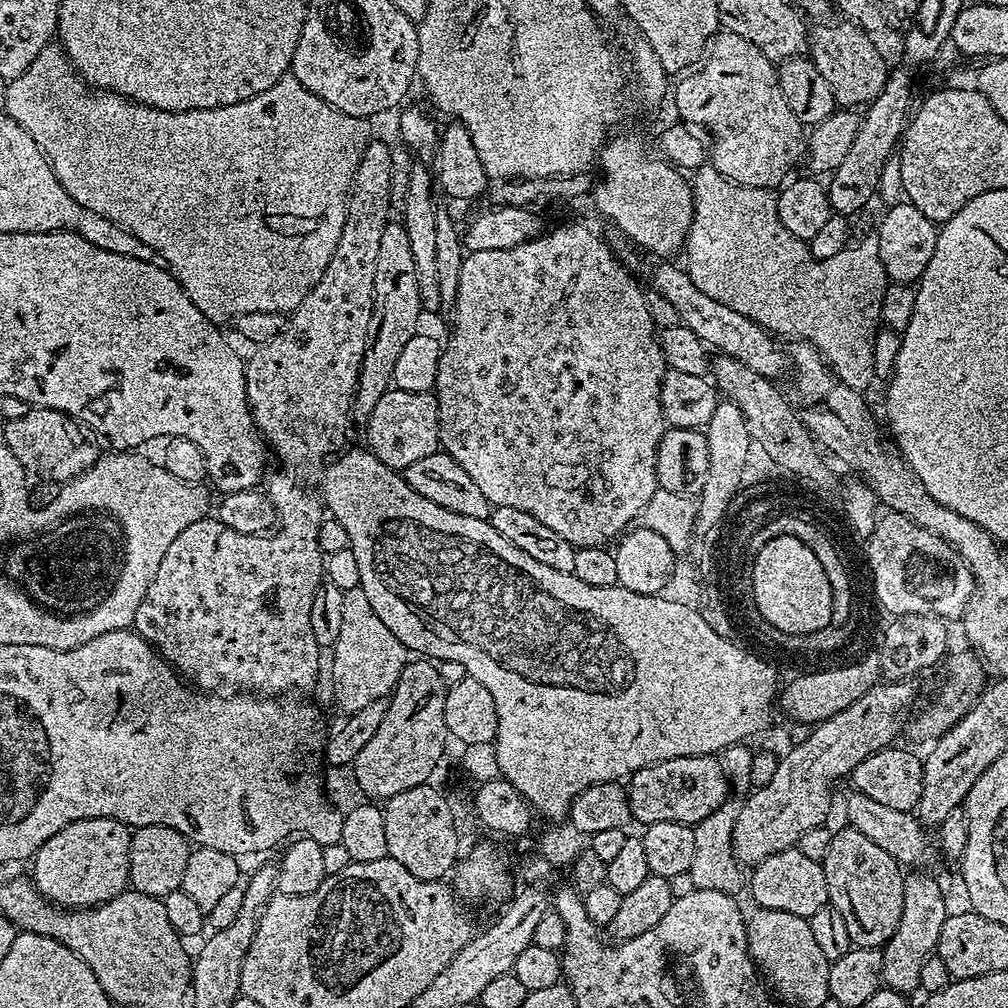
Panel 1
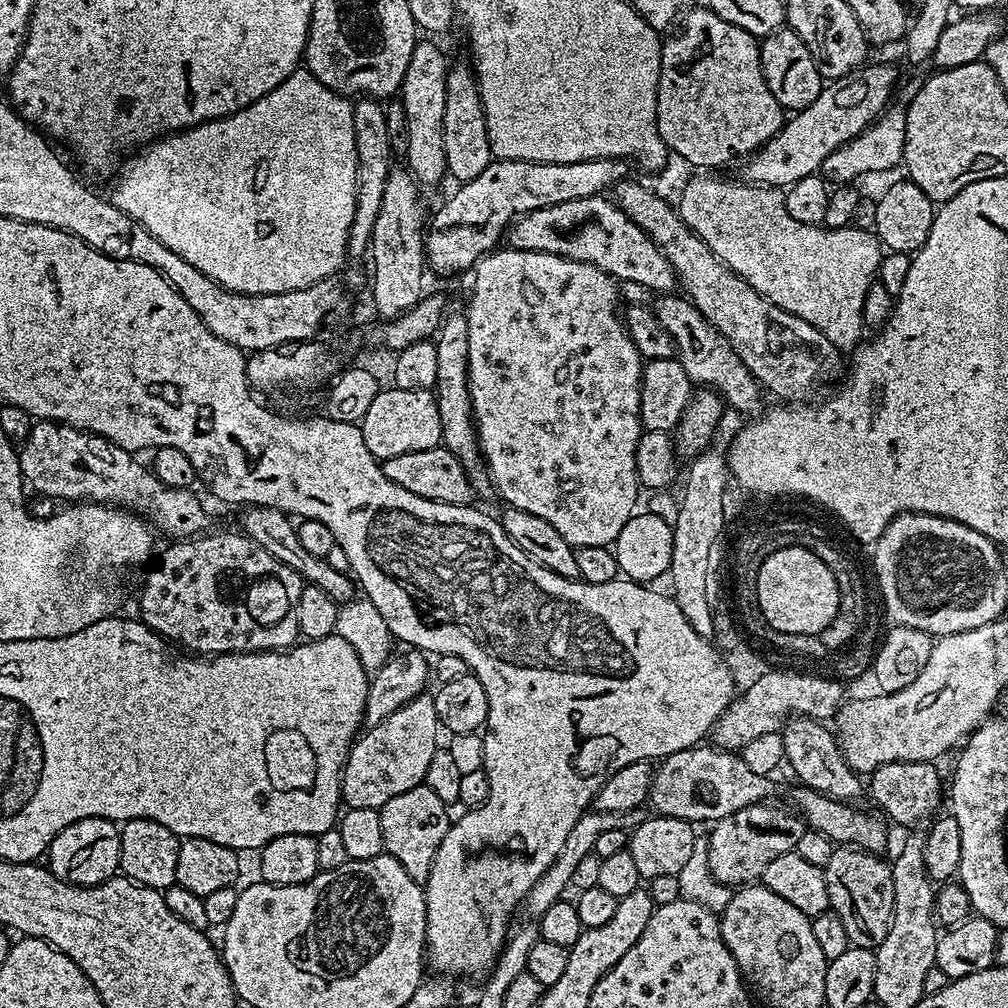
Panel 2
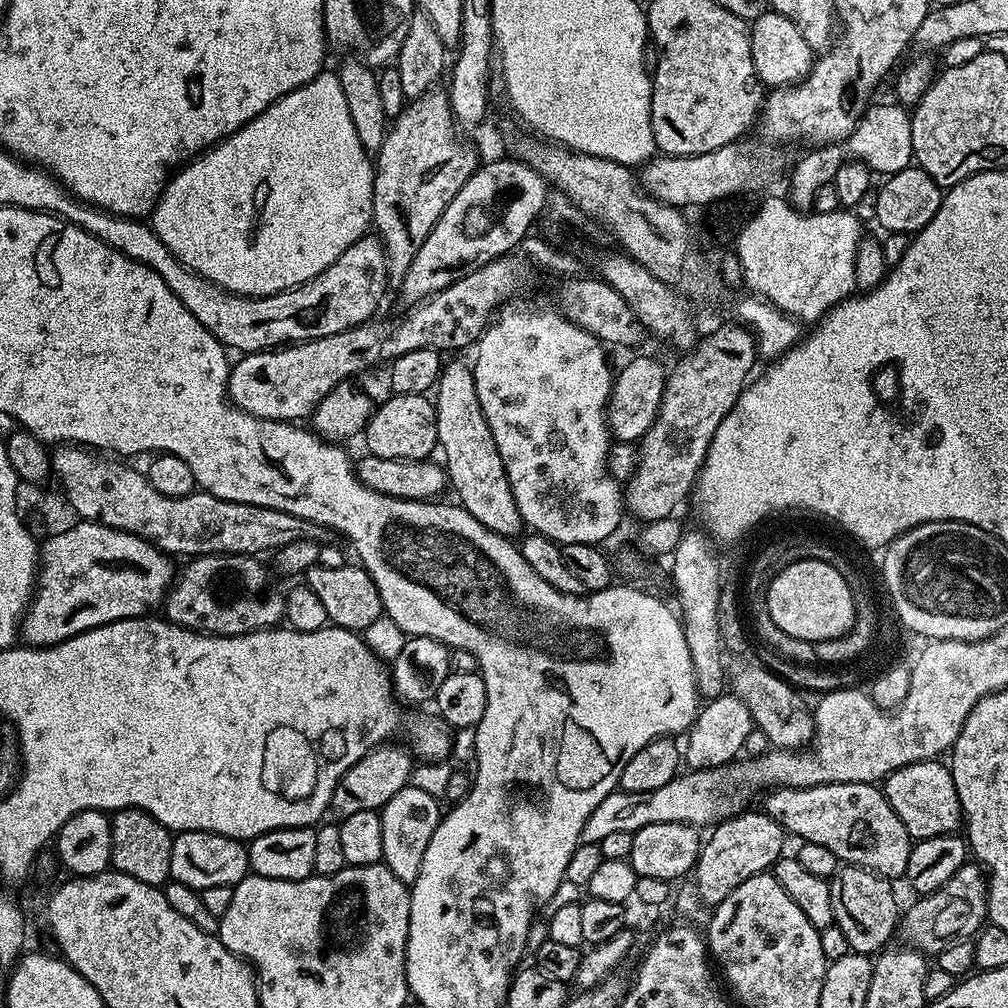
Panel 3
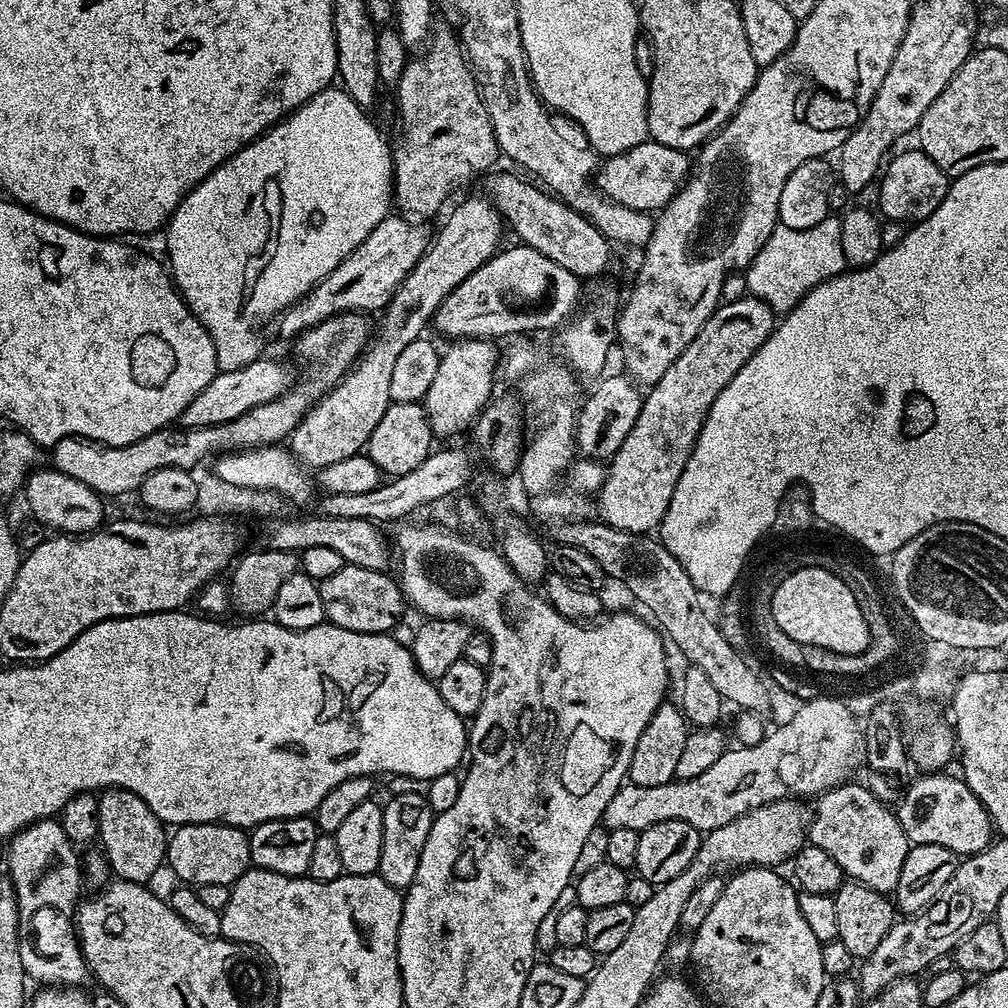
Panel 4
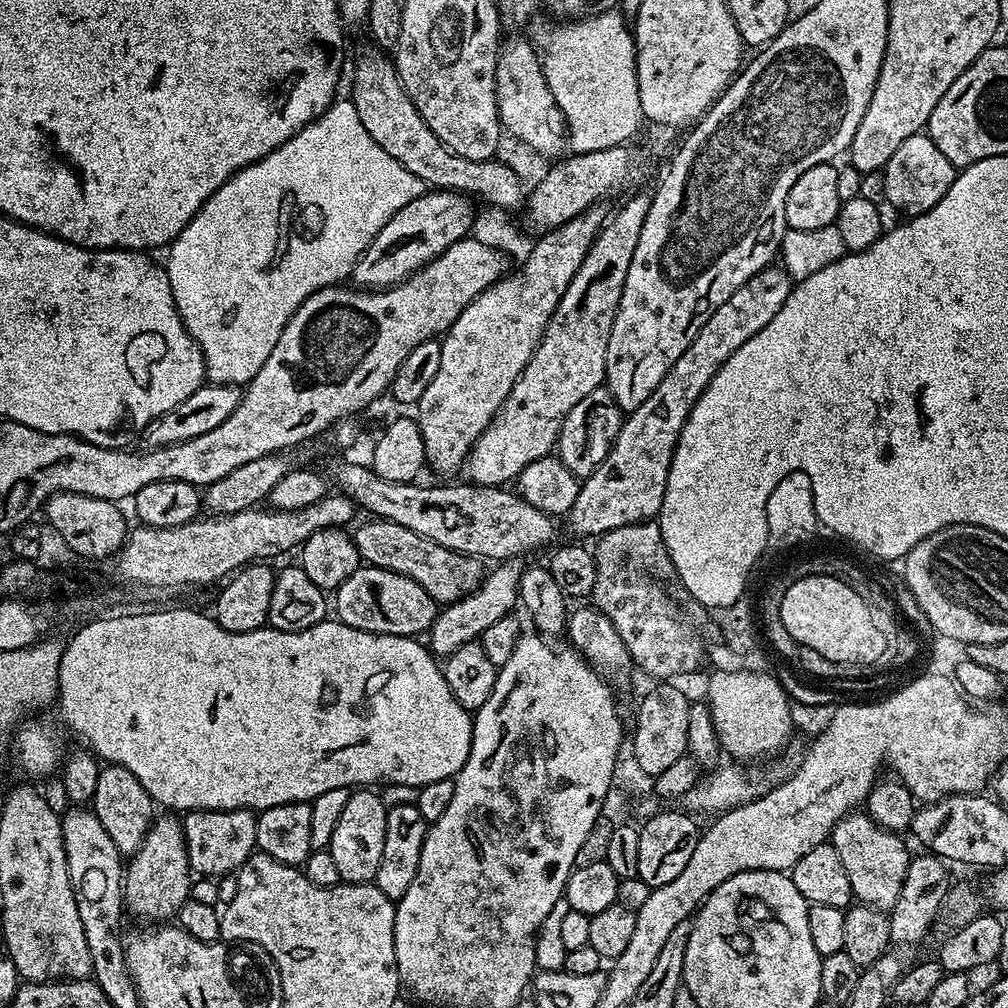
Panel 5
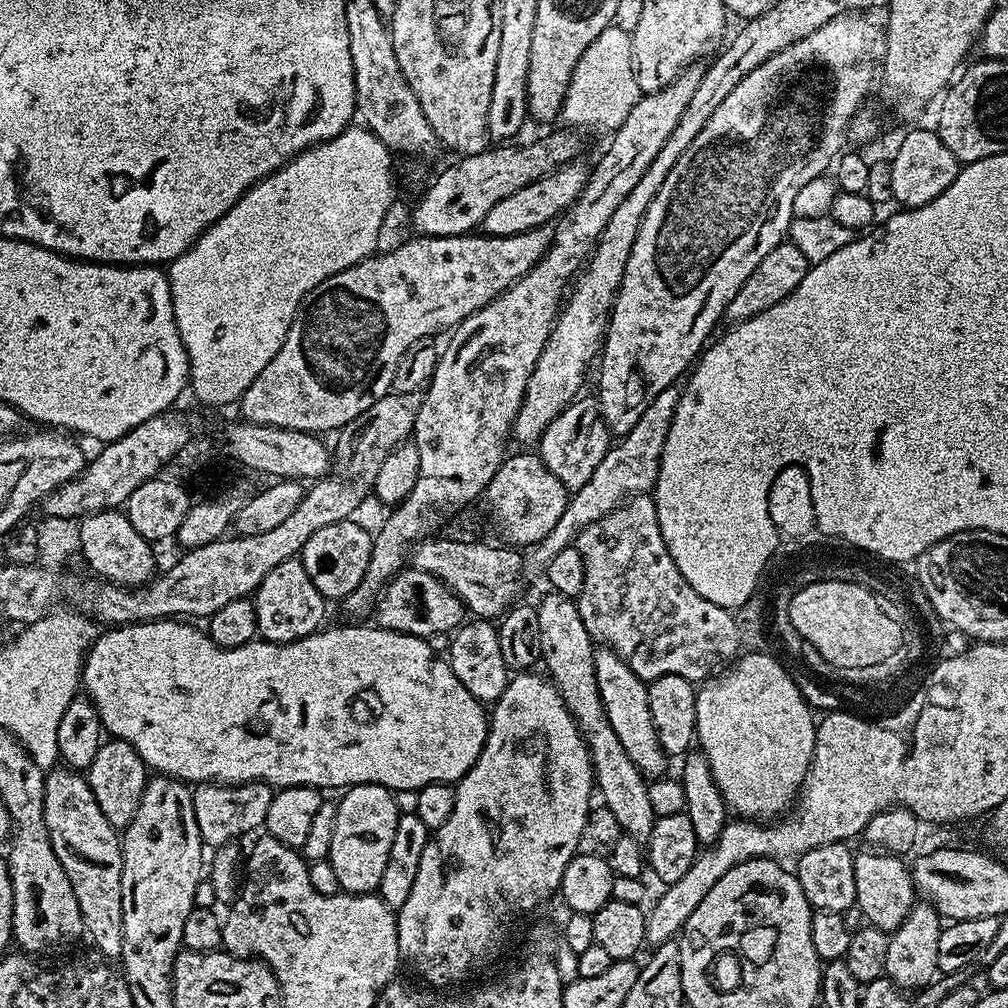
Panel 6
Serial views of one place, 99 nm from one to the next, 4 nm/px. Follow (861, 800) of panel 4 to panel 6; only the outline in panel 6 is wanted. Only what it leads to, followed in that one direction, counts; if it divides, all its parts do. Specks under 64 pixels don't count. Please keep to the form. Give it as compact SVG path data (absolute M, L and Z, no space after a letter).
M857 851L854 855L855 907L865 916L873 928L886 933L895 932L897 926L910 914L913 904L917 903L918 893L912 886L912 874L907 863L899 855L889 855L885 851Z

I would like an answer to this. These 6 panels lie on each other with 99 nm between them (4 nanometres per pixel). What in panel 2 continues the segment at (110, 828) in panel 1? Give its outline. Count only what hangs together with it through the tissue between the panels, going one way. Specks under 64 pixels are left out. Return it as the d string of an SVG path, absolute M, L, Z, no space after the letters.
M82 818L66 826L52 840L46 853L46 867L67 884L100 884L117 875L120 866L120 828L113 821Z

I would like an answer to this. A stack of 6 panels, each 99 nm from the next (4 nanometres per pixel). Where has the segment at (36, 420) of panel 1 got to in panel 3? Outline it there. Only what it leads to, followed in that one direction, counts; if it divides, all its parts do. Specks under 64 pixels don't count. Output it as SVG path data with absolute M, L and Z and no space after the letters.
M71 442L57 447L50 456L51 475L60 483L60 490L80 520L91 520L94 524L105 524L141 536L161 552L176 558L217 554L256 556L264 554L260 552L271 553L284 548L290 542L324 542L329 539L329 529L323 525L286 514L282 510L230 502L203 490L191 492L182 498L158 494L158 490L150 486L147 475L128 464L131 463L121 462L111 455Z

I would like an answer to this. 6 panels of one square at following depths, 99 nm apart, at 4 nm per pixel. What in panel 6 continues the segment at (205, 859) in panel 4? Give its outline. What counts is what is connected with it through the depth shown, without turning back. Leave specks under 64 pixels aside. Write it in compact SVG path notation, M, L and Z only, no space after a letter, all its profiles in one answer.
M205 782L195 785L194 818L198 822L200 836L209 849L215 850L224 844L239 841L239 836L264 828L266 810L270 810L270 802L274 795L271 784L253 782L251 784L234 784L221 786L216 782Z

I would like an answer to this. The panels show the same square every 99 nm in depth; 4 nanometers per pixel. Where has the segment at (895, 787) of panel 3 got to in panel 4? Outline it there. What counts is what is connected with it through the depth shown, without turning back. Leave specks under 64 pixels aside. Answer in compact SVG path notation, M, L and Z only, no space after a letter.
M947 771L920 774L907 785L903 795L895 805L894 811L902 830L906 834L909 845L925 844L926 846L946 846L946 850L954 850L958 857L973 856L986 850L994 839L994 825L992 816L978 802L978 798L970 790L970 786L959 775L947 776Z

